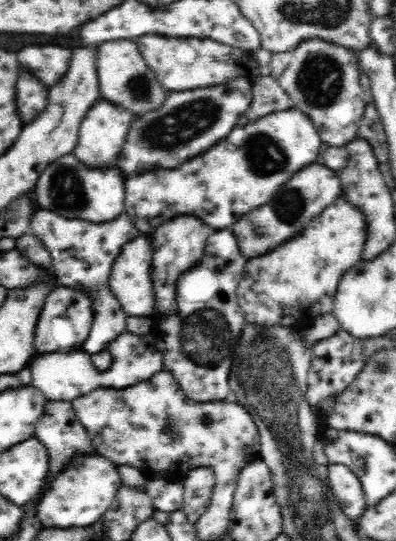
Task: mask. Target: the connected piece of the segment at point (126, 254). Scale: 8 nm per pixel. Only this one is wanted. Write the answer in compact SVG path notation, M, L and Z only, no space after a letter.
M142 235L134 238L116 255L109 278L109 289L111 293L120 301L122 310L128 316L150 317L154 310L155 303L153 280L151 277L151 266L153 264L153 248L148 242L149 237Z

